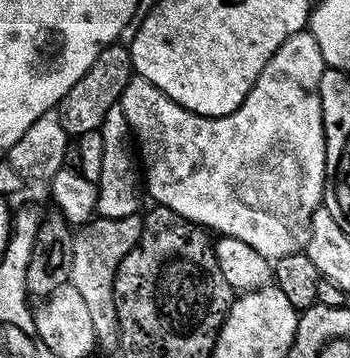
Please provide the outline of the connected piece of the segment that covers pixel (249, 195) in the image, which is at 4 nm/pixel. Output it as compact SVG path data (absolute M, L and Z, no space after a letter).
M303 31L292 35L268 59L264 71L256 79L252 91L240 103L236 111L232 111L223 117L201 117L195 113L189 113L184 107L180 107L172 99L168 99L148 79L132 76L127 84L126 90L123 91L120 104L124 115L130 124L131 134L136 138L136 149L140 154L141 164L144 166L144 189L148 194L151 202L168 207L176 215L184 215L184 219L201 225L207 231L215 229L218 235L223 237L234 237L259 252L260 255L269 259L277 259L284 255L303 252L309 241L310 224L313 221L313 213L322 205L322 192L326 182L326 132L322 126L322 104L318 98L318 84L320 75L327 68L324 55L320 55L320 43L316 43L314 36L309 31Z

